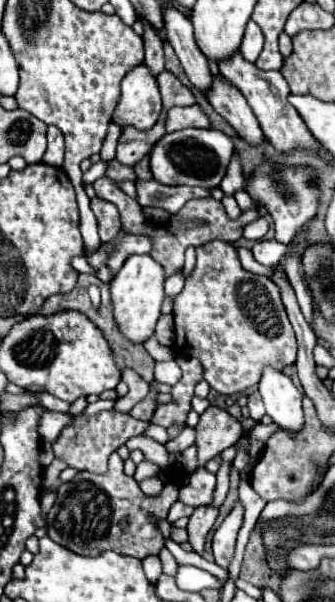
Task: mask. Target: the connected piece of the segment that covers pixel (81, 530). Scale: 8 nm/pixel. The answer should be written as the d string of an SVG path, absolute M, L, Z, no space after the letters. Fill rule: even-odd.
M115 451L109 459L109 471L105 475L93 475L89 471L79 471L73 481L59 485L57 501L47 515L49 537L67 549L81 555L97 555L103 551L117 551L131 557L157 555L163 547L161 531L149 521L149 513L165 519L169 505L177 501L177 485L171 481L165 485L161 495L147 497L133 477L123 473L123 459ZM129 517L129 531L119 529L119 521Z

